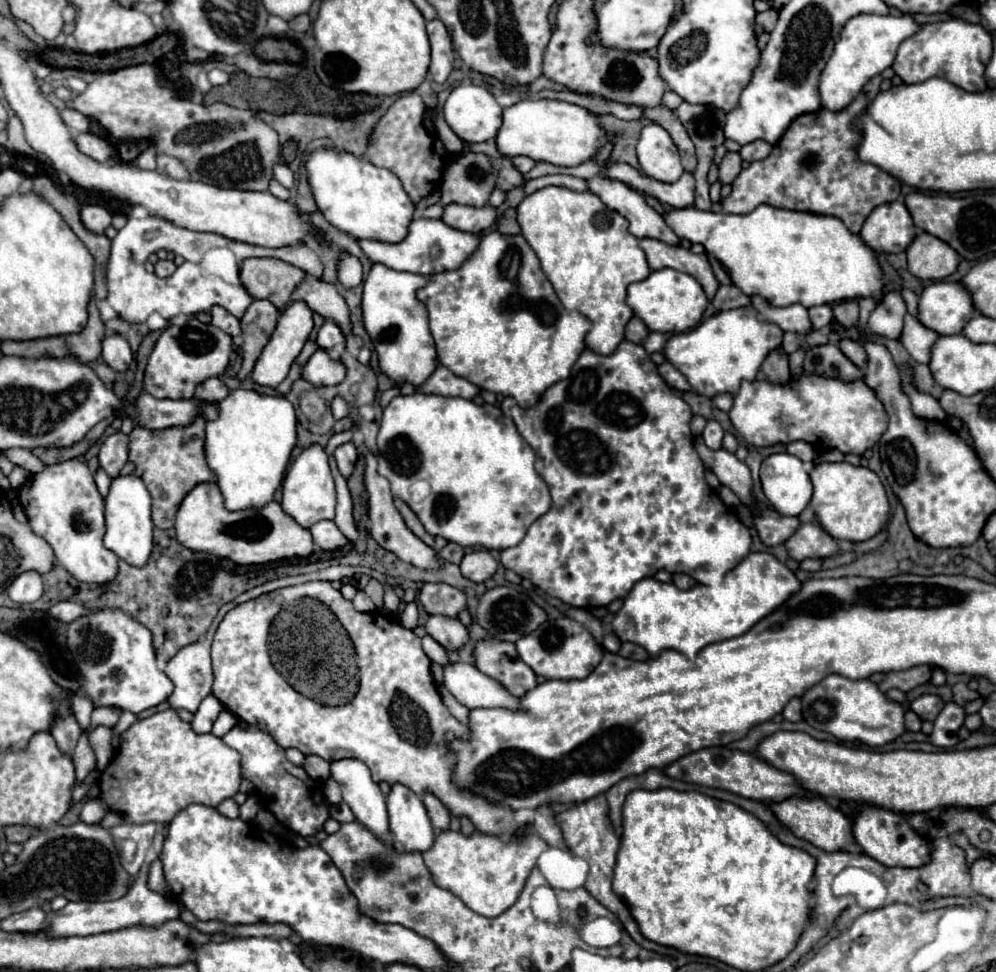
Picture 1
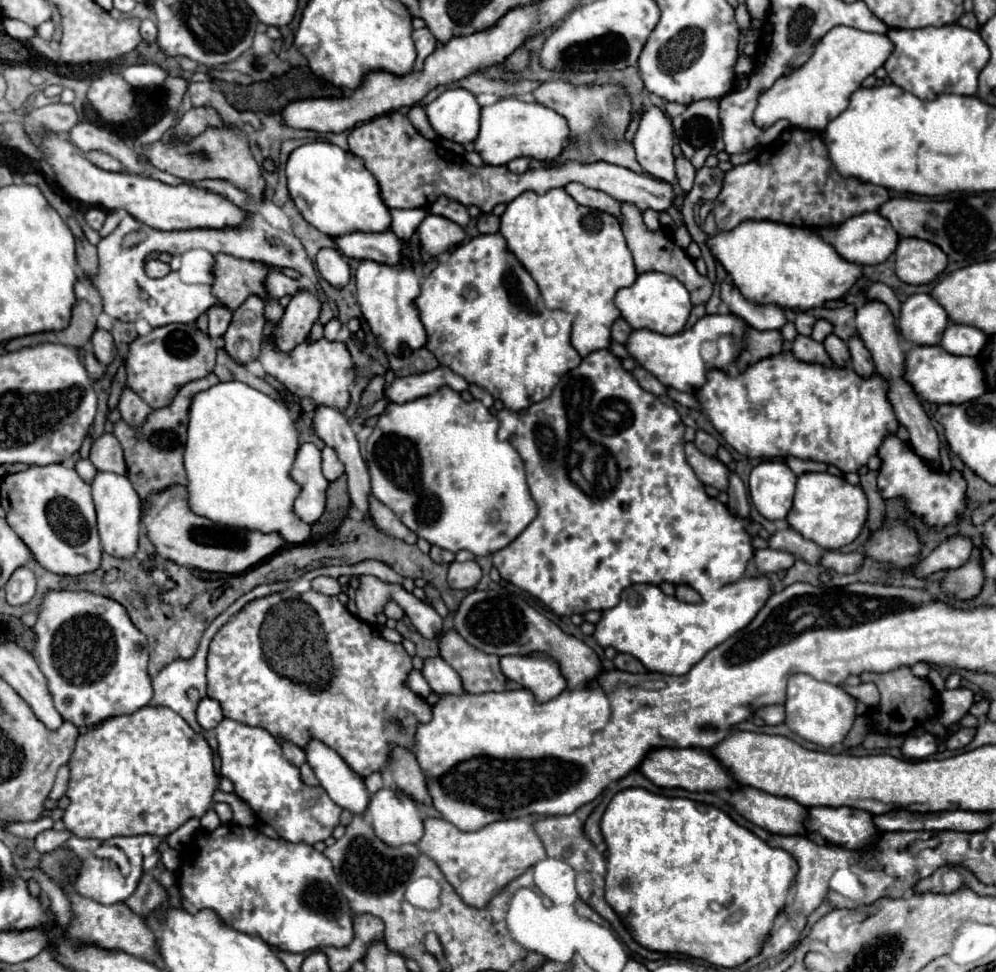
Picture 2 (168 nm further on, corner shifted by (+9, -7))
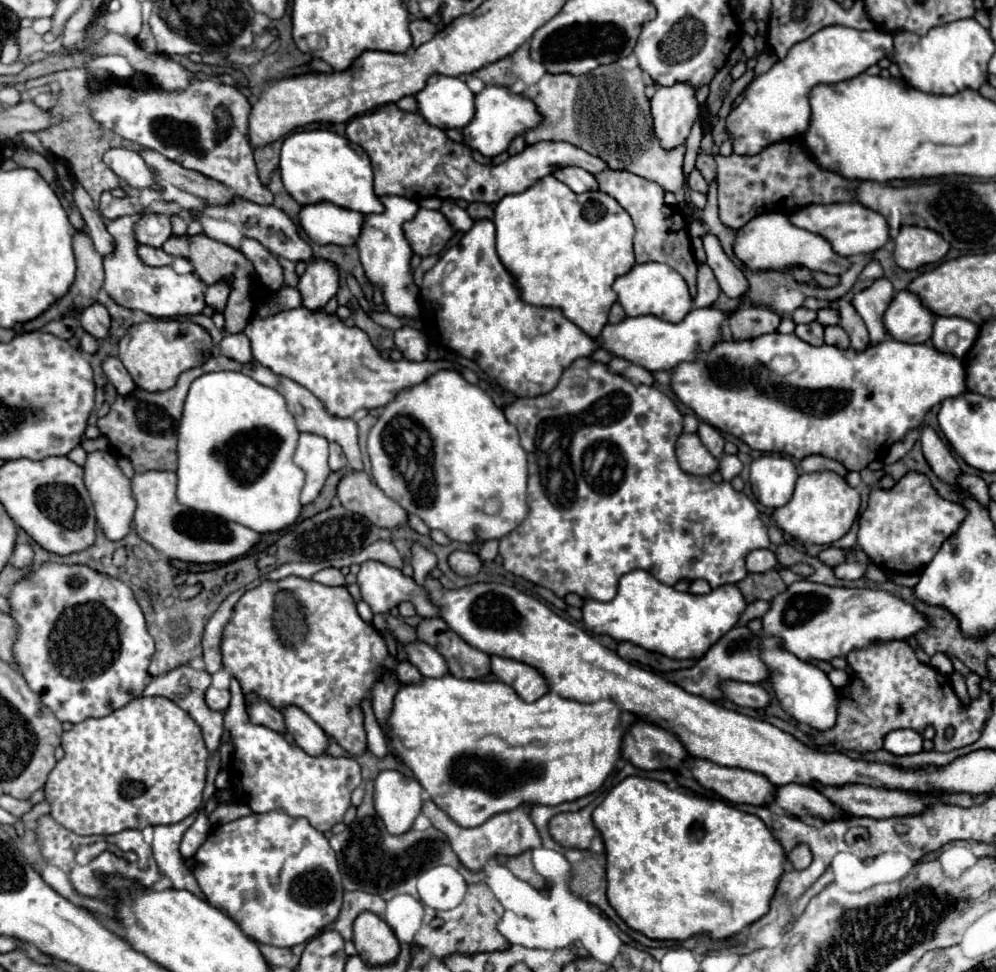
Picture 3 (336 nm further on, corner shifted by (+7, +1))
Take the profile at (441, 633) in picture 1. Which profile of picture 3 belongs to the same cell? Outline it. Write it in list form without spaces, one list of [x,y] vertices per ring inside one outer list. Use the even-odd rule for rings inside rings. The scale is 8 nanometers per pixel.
[[[366,561],[360,565],[360,573],[358,573],[358,587],[360,587],[360,595],[362,595],[362,601],[366,601],[372,609],[372,613],[388,613],[392,607],[396,607],[398,603],[402,601],[410,601],[414,607],[416,607],[416,613],[424,619],[430,619],[430,617],[438,617],[440,609],[432,603],[428,591],[420,585],[414,583],[414,579],[406,577],[400,569],[394,569],[394,567],[388,567],[384,563],[378,563],[378,561]]]

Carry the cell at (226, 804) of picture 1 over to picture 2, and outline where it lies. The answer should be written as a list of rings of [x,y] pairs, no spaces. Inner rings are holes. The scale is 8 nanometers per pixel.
[[[210,809],[210,811],[200,819],[200,825],[202,825],[202,829],[204,829],[204,831],[214,831],[214,829],[220,825],[220,819],[218,819],[216,811],[214,811],[214,809]]]

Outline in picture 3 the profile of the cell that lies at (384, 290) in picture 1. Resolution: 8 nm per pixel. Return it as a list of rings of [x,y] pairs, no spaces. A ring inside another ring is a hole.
[[[380,197],[380,201],[386,207],[384,213],[364,217],[364,227],[356,243],[360,251],[360,261],[368,281],[382,291],[388,313],[400,319],[418,319],[420,317],[418,287],[412,277],[412,267],[410,267],[412,247],[404,237],[404,223],[412,221],[412,217],[416,217],[420,207],[416,201],[408,201],[406,197]]]

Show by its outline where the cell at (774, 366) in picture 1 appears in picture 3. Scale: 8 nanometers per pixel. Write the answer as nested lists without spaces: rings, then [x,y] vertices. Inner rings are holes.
[[[746,307],[746,309],[738,309],[736,313],[732,313],[728,321],[730,321],[732,337],[736,341],[750,341],[760,335],[778,331],[780,315],[774,313],[772,309]]]

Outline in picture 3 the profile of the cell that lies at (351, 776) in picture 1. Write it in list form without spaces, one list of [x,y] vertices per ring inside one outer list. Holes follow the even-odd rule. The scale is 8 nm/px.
[[[288,707],[288,709],[284,709],[282,715],[286,721],[288,733],[294,737],[294,741],[300,749],[304,749],[312,757],[328,755],[328,745],[330,745],[328,735],[302,709]]]

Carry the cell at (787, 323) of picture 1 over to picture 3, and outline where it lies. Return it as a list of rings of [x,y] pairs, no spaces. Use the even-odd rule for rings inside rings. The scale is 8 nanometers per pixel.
[[[706,233],[702,237],[702,243],[704,243],[704,251],[706,251],[706,263],[710,265],[710,269],[714,271],[716,279],[718,279],[718,285],[720,289],[726,293],[726,297],[730,299],[738,299],[742,297],[742,293],[748,293],[750,289],[750,283],[748,279],[742,275],[742,271],[724,255],[722,247],[720,247],[720,241]]]

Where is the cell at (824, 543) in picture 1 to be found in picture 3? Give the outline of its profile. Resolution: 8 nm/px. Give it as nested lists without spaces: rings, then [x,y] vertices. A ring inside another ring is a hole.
[[[756,549],[746,557],[746,569],[752,573],[766,573],[778,563],[776,553],[770,549]]]

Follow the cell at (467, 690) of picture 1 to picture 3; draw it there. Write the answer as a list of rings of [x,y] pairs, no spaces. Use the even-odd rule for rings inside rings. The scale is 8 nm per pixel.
[[[416,641],[410,645],[404,645],[404,649],[408,653],[408,661],[416,665],[424,677],[444,677],[448,673],[448,665],[444,657],[440,657],[440,653],[432,649],[432,645],[424,645]]]

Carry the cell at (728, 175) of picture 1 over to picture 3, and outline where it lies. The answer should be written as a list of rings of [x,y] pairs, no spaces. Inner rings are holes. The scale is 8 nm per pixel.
[[[700,153],[696,159],[696,169],[702,173],[702,177],[712,183],[716,179],[716,161],[712,155],[708,153]]]

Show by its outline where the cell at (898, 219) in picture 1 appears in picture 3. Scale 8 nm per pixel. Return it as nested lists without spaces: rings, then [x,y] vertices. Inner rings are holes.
[[[852,203],[852,205],[808,205],[808,207],[792,213],[790,221],[796,227],[802,227],[810,233],[818,233],[818,235],[826,237],[832,243],[832,249],[844,257],[852,257],[858,253],[864,253],[864,255],[874,253],[890,239],[890,229],[888,229],[888,223],[884,221],[884,217],[876,211],[860,205],[860,203]]]

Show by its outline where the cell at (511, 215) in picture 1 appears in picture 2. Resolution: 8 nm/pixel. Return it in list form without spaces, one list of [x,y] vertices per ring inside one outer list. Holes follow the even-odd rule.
[[[482,213],[478,219],[478,231],[480,233],[496,233],[500,229],[500,219],[492,213]]]

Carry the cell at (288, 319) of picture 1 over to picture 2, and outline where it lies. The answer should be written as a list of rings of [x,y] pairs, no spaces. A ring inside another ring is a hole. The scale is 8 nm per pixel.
[[[300,289],[300,293],[296,293],[288,303],[282,321],[274,331],[276,347],[280,351],[292,351],[298,343],[302,343],[308,337],[312,325],[318,321],[320,309],[320,297],[308,289]]]

